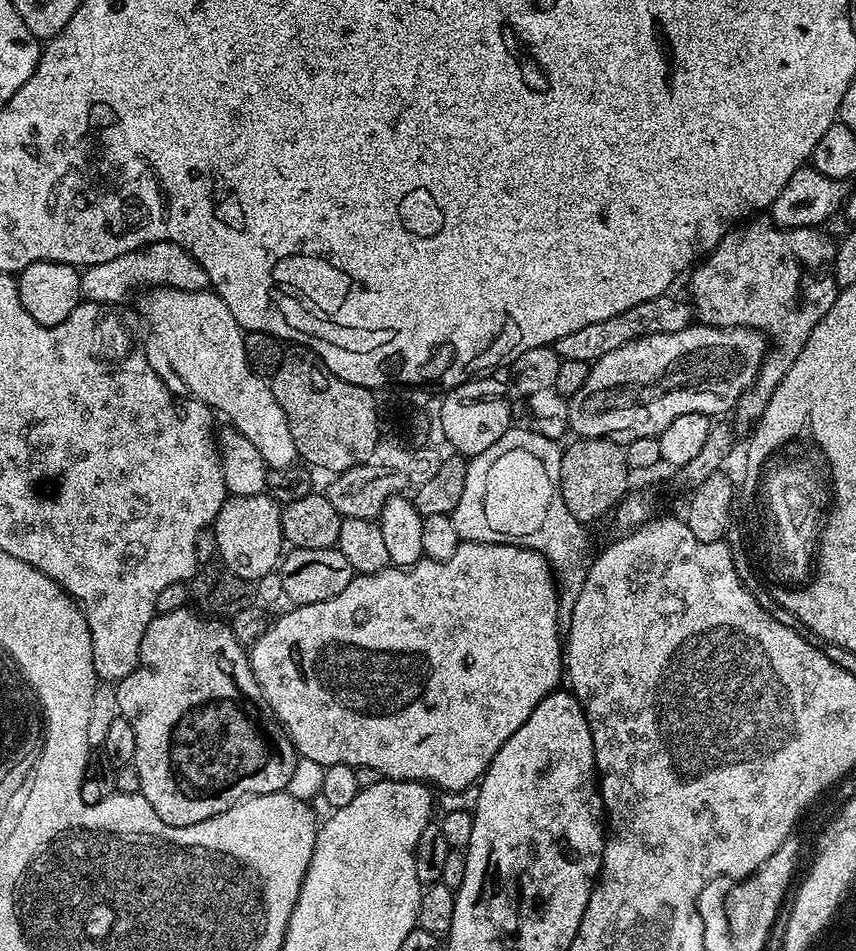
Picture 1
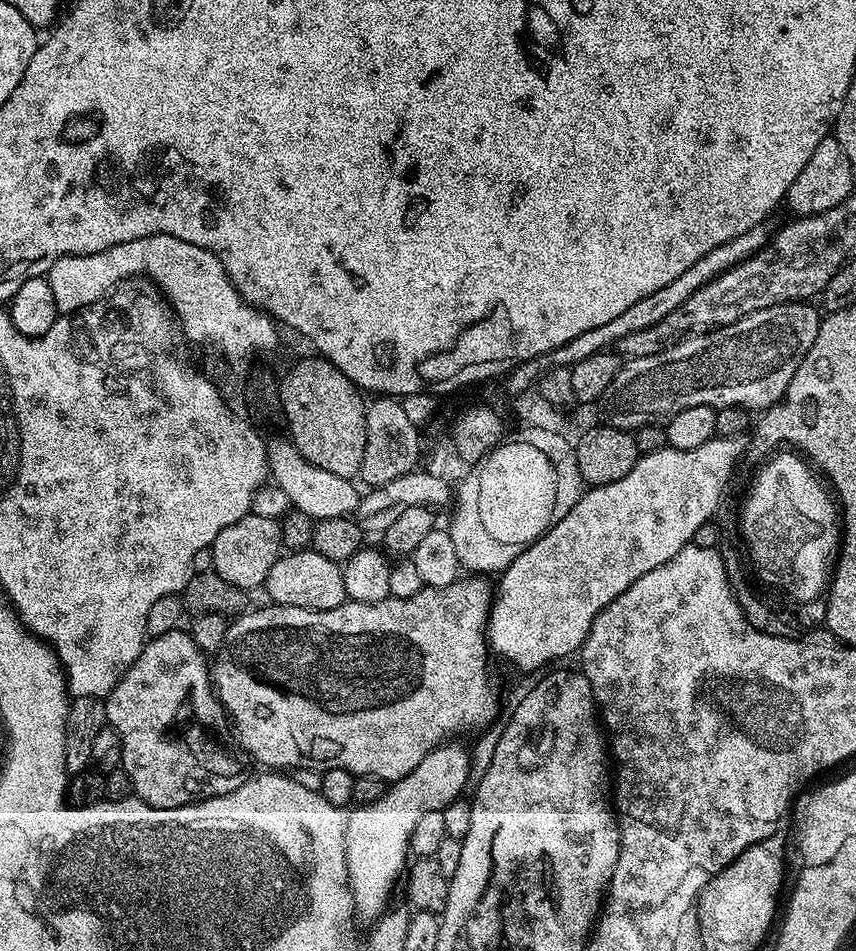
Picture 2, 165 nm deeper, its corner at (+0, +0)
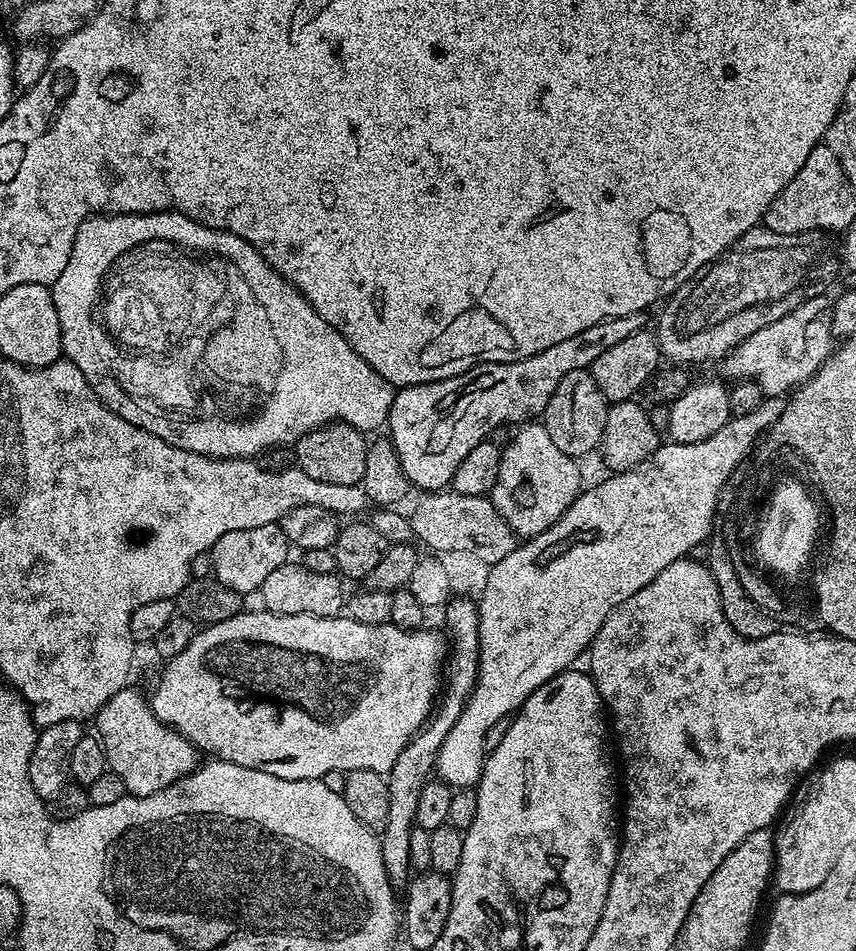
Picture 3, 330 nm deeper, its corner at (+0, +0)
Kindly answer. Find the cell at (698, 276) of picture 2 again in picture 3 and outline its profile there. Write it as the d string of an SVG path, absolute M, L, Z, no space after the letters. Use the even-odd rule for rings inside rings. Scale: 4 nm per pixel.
M635 312L622 318L594 322L587 330L530 358L509 364L478 364L445 380L399 389L388 415L386 432L389 432L387 435L409 485L413 489L421 488L419 491L424 494L447 489L454 478L454 470L458 470L462 458L466 458L474 446L489 439L492 431L503 424L520 426L543 417L550 394L558 390L558 382L562 382L570 370L591 369L594 358L610 350L610 346L630 338L630 334L645 331L644 318L644 312Z

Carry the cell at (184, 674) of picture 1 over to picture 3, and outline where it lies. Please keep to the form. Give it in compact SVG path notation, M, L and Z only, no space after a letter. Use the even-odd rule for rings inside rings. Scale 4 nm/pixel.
M129 686L118 690L110 702L106 702L100 707L99 712L94 717L95 731L98 739L104 746L104 758L107 767L118 778L122 778L124 790L130 796L149 796L174 782L178 782L183 776L190 775L198 767L198 750L188 741L187 736L181 732L175 732L169 724L164 724L152 713L151 703L139 692L135 686Z

